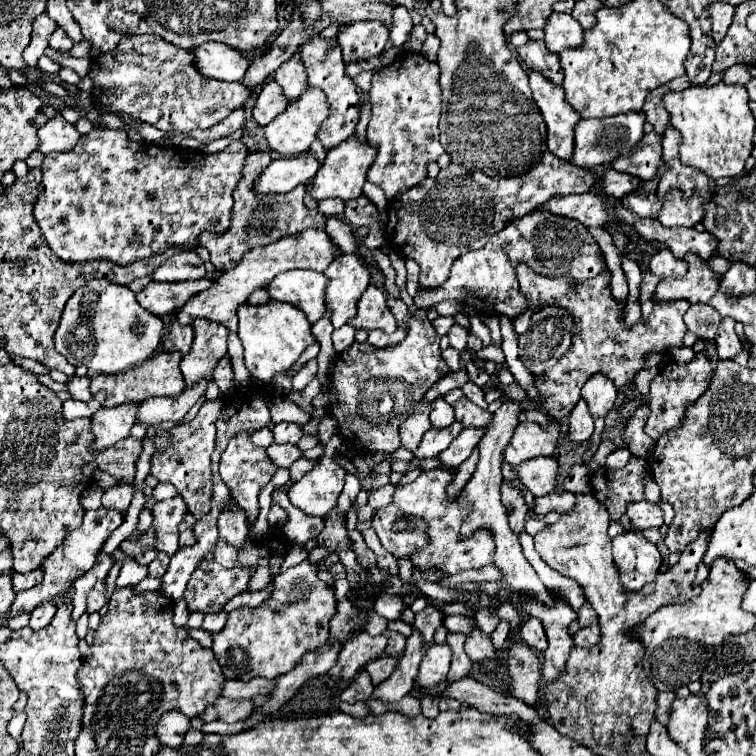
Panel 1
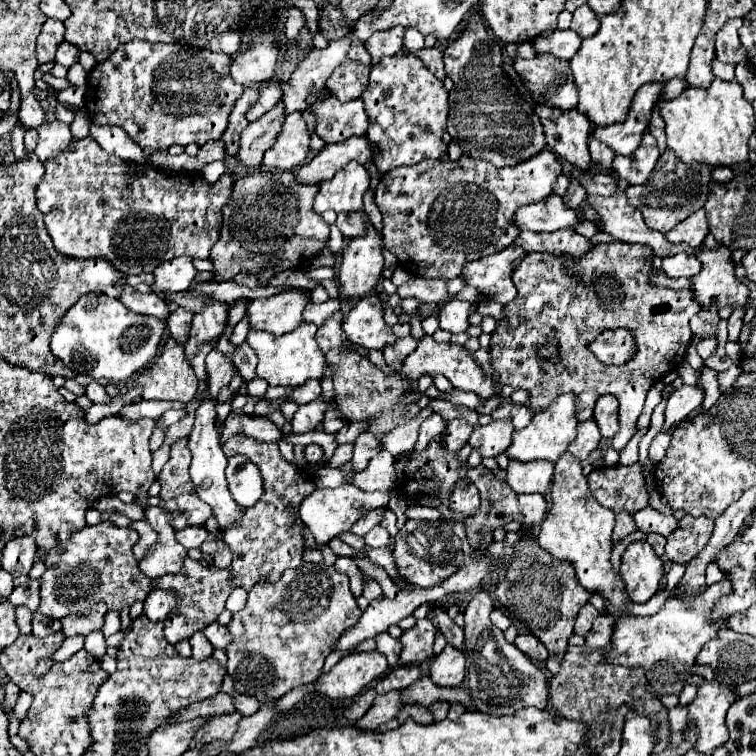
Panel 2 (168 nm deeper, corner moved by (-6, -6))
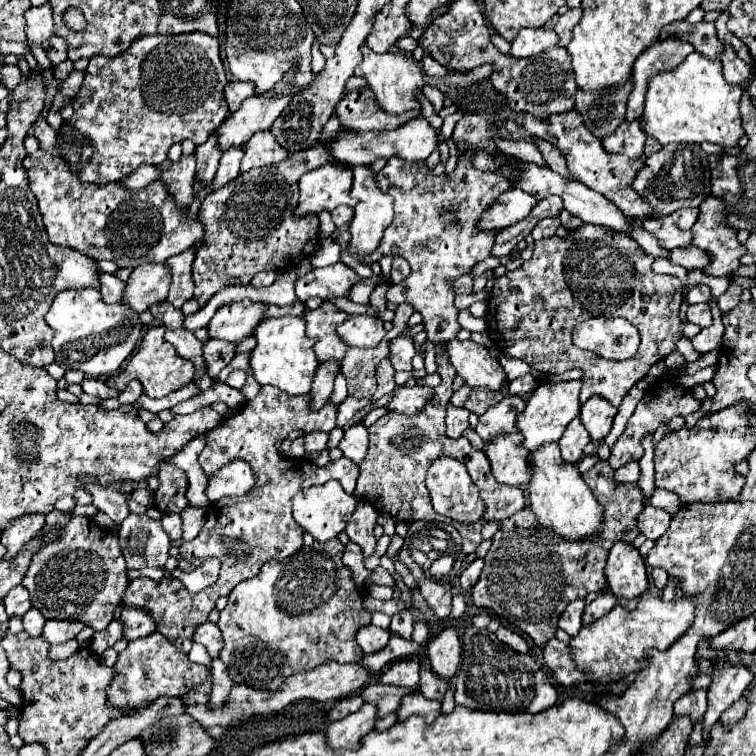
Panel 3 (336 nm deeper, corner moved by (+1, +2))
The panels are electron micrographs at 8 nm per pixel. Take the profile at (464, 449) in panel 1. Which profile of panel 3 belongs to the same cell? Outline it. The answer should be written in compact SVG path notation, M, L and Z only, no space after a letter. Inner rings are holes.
M514 395L504 397L500 403L496 403L494 407L490 407L480 417L478 427L476 427L476 433L488 443L488 441L492 441L498 435L518 431L516 419L518 419L518 415L522 413L524 407L526 405L524 405L522 397L514 397Z

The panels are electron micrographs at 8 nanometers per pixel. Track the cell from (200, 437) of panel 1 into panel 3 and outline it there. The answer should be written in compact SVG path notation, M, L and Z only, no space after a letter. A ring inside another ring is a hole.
M162 461L158 479L160 479L160 487L154 491L156 509L160 509L162 513L182 513L182 509L188 505L186 473L182 469Z

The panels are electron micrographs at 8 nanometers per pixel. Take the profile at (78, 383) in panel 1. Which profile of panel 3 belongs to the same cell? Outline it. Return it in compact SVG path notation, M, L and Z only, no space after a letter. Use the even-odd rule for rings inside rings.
M88 377L88 379L82 381L82 389L84 389L84 393L96 395L100 399L108 399L110 397L110 387L102 379L90 379Z

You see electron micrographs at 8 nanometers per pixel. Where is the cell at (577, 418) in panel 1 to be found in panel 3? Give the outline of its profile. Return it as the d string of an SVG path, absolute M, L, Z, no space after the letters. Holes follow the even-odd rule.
M576 417L564 431L562 439L558 441L560 449L562 449L562 457L568 461L568 463L578 463L582 459L582 449L590 443L590 435L588 431L584 429L580 417Z

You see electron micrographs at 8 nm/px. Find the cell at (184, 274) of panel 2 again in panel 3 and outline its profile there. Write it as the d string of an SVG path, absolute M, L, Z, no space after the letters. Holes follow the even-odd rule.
M148 263L140 265L132 271L126 281L122 303L130 305L132 311L142 313L148 307L166 301L170 287L170 271L164 263Z

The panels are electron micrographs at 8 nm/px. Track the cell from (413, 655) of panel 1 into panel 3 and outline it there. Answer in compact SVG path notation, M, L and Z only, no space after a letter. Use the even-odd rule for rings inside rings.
M364 703L360 711L330 723L326 731L326 743L334 749L358 749L362 737L374 729L376 707Z

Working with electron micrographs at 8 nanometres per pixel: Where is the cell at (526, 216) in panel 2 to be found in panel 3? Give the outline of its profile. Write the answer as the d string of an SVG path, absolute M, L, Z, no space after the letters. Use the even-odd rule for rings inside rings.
M508 189L490 205L490 209L482 211L482 217L478 219L478 229L504 229L518 221L522 221L532 207L536 205L536 199L522 189Z

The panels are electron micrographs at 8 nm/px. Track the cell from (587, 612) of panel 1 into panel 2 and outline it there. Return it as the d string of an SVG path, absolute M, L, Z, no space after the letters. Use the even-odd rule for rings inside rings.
M591 603L583 605L581 611L579 611L579 617L577 617L577 621L575 621L575 633L585 637L585 635L589 633L589 629L591 629L593 621L595 621L599 615L601 615L601 613L599 613Z

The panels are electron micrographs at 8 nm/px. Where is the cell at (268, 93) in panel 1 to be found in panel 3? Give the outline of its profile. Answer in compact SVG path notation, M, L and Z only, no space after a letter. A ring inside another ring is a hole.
M230 81L224 89L224 99L226 99L230 111L236 111L240 107L240 103L250 95L254 95L254 85L242 83L242 81Z

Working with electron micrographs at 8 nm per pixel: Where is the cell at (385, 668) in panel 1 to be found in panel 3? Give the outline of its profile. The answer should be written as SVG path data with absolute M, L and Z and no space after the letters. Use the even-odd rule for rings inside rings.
M414 659L396 661L396 663L392 663L392 665L380 675L380 683L416 689L416 687L418 687L418 669L420 669L420 665L418 665L418 661L414 661Z

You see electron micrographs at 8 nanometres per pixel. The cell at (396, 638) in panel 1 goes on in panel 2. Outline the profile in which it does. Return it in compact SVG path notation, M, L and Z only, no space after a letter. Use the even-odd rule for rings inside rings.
M379 633L375 641L377 641L377 651L385 653L389 667L395 667L399 663L399 655L401 655L399 639L393 639L389 633Z

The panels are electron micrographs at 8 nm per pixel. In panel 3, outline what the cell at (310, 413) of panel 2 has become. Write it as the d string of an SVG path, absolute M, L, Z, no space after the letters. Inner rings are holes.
M336 361L318 365L316 377L312 381L312 391L310 391L312 409L320 409L326 403L326 399L332 393L332 385L334 385L334 379L338 373L340 373L340 363L336 363Z

